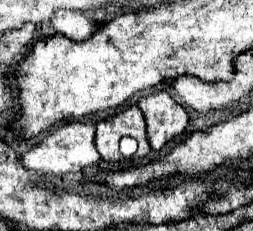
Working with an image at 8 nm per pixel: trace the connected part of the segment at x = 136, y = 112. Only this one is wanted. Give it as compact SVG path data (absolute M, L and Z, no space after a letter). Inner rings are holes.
M132 104L120 114L100 120L96 124L96 148L104 162L120 162L122 154L118 150L118 142L122 136L134 136L138 140L138 152L136 158L144 158L152 152L146 136L146 120L142 116L142 110Z

